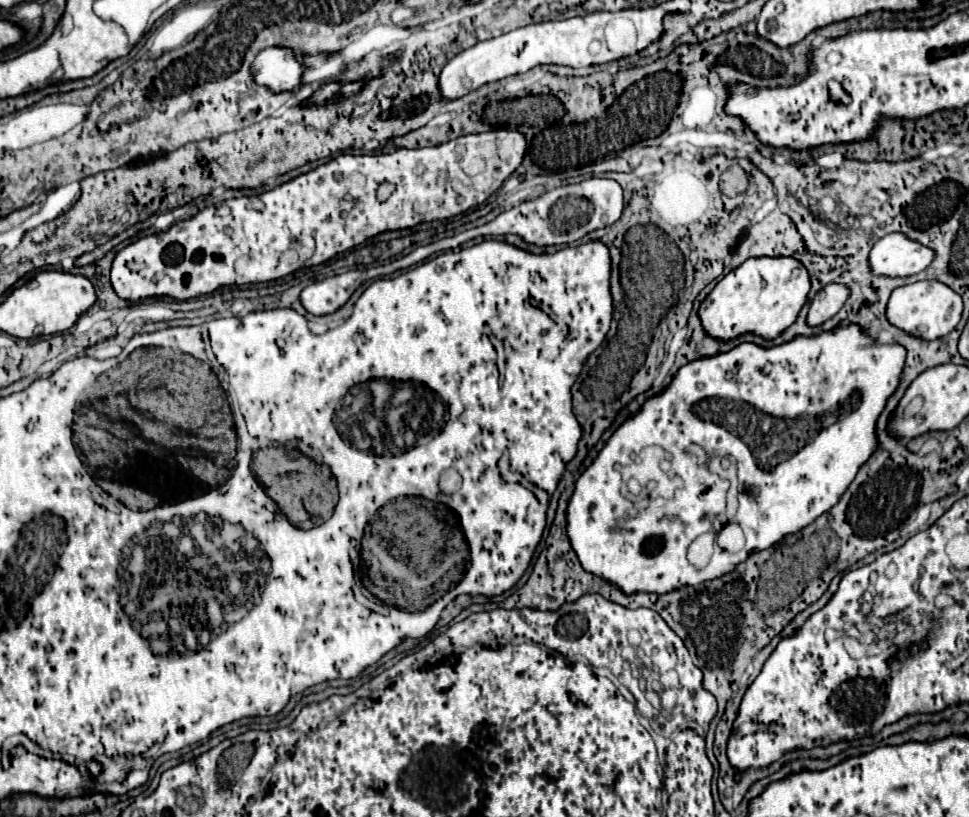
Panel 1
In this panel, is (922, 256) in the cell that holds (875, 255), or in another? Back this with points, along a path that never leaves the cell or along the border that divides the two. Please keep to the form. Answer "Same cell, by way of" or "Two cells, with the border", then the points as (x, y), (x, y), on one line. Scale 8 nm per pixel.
Same cell, by way of (904, 256)

